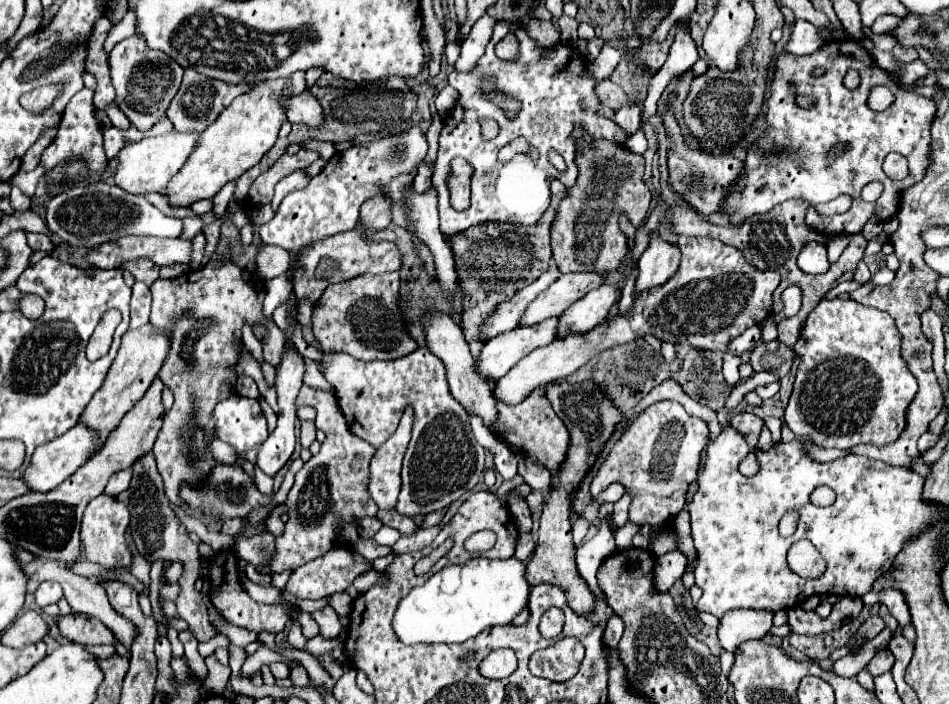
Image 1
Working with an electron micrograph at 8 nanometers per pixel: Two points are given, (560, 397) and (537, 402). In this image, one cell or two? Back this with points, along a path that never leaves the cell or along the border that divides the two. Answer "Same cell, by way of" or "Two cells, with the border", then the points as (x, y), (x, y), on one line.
Two cells, with the border (544, 388), (553, 410), (565, 423), (570, 436), (569, 449), (565, 456), (565, 461), (561, 464), (557, 475), (552, 477)

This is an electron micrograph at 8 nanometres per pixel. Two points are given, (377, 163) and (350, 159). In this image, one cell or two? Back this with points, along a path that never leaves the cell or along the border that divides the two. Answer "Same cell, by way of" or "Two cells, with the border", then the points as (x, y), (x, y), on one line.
Same cell, by way of (370, 162), (362, 171)

